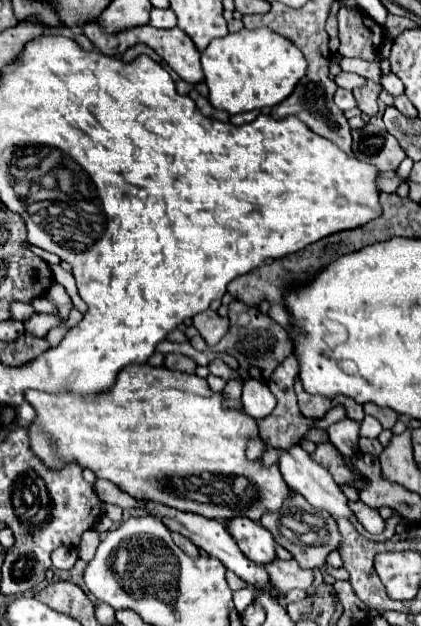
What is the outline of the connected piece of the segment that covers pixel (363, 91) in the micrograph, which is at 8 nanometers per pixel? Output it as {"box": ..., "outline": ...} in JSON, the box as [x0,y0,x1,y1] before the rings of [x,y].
{"box":[352,82,382,116],"outline":[[[368,82],[366,86],[352,90],[352,92],[354,92],[354,98],[356,98],[356,102],[358,102],[358,108],[360,108],[366,116],[378,114],[378,94],[380,94],[380,90],[382,90],[382,86],[378,86],[378,84],[374,84],[374,82]]]}

